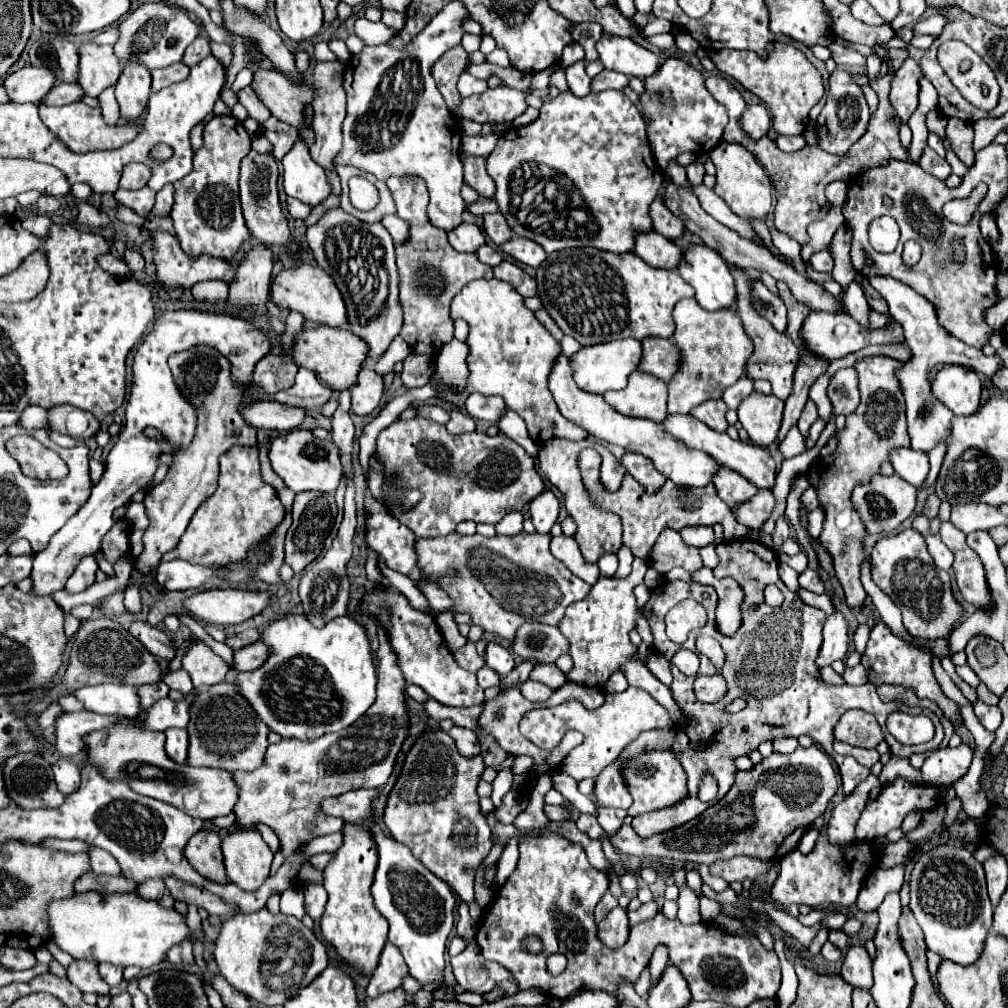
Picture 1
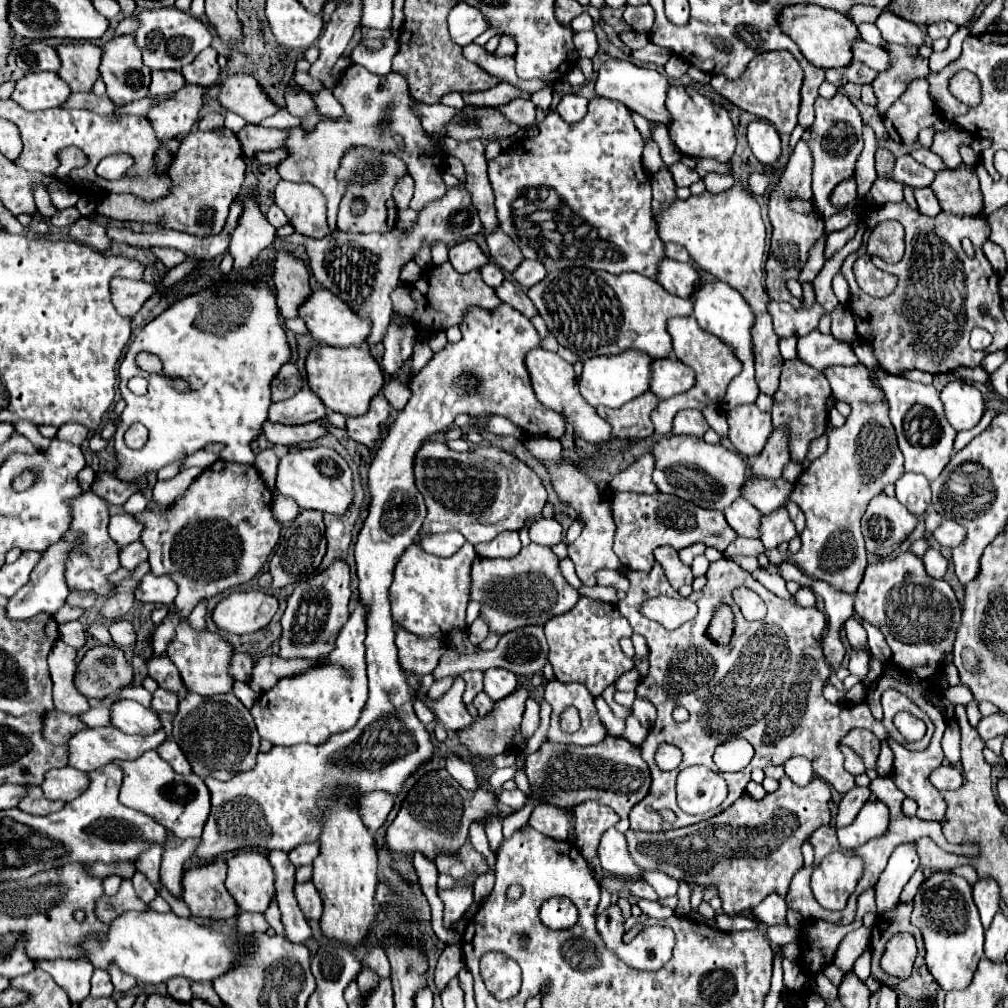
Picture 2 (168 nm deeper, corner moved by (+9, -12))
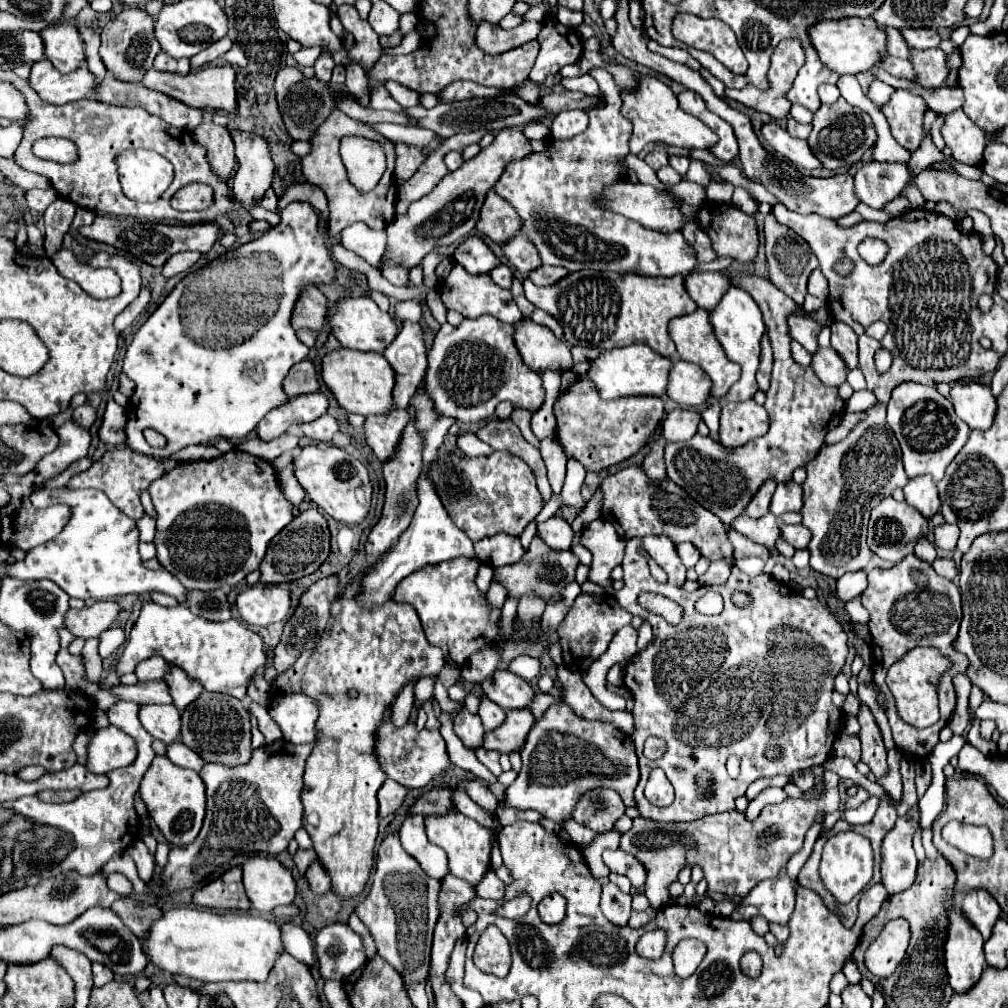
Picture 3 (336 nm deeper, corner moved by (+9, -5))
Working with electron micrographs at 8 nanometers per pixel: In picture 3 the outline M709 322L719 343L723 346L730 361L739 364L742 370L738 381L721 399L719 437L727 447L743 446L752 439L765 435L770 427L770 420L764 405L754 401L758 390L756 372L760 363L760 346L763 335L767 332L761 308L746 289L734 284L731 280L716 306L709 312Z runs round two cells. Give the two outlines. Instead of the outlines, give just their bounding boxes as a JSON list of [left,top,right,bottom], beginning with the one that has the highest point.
[[709,280,767,402],[719,399,770,447]]

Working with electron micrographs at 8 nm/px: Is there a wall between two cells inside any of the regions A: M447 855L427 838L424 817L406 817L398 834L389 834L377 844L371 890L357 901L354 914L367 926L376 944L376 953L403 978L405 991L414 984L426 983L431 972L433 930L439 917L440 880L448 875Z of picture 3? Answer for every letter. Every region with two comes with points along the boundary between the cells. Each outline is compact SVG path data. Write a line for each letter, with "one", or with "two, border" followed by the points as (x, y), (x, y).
A: two, border (398, 833), (402, 847), (418, 863), (420, 868), (429, 876), (439, 880)

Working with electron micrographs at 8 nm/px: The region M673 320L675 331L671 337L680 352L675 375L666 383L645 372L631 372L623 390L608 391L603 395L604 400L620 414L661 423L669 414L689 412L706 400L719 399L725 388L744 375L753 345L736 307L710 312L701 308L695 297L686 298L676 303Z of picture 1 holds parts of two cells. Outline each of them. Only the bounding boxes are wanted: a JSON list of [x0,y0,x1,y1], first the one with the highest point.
[[667,297,753,413],[603,371,669,423]]

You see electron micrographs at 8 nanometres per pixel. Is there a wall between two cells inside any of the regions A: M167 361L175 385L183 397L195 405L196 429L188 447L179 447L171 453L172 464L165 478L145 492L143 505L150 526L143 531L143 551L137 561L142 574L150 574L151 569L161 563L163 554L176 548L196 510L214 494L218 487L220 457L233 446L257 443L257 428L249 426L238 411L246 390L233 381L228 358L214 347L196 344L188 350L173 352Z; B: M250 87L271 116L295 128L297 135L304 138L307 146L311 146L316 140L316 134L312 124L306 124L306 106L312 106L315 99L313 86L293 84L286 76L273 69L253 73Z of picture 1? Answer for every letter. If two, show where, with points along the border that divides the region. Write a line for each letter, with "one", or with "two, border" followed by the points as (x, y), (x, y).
A: one
B: one

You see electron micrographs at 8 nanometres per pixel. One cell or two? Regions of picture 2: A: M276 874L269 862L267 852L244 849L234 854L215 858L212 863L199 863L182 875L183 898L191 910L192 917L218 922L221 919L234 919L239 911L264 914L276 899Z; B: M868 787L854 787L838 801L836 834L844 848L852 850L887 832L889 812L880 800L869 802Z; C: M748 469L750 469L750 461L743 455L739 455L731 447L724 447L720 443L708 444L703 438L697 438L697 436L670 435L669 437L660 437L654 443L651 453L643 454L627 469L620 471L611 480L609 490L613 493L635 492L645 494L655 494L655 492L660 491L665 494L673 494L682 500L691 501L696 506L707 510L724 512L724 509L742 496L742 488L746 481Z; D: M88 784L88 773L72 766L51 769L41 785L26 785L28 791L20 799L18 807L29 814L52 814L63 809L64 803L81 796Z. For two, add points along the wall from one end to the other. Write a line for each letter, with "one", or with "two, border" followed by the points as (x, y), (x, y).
A: two, border (226, 858), (227, 870), (224, 886), (240, 910)
B: two, border (868, 801), (860, 808), (851, 823), (837, 827)
C: two, border (651, 452), (655, 460), (651, 477), (658, 490)
D: two, border (40, 785), (39, 788), (47, 798), (60, 800), (63, 803)

